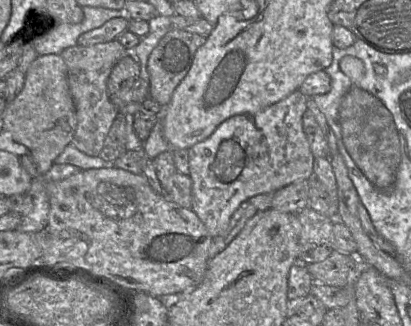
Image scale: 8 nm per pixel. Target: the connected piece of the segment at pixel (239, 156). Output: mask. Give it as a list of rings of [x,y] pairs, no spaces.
[[[298,89],[254,115],[234,115],[205,140],[187,149],[192,211],[214,238],[223,234],[239,206],[263,193],[275,193],[313,174],[314,156],[303,130],[306,97]]]

